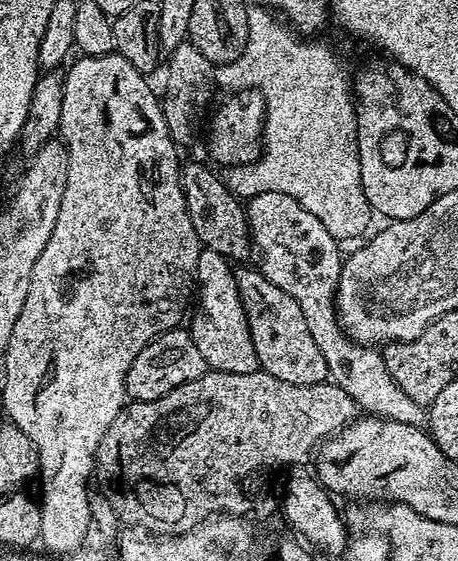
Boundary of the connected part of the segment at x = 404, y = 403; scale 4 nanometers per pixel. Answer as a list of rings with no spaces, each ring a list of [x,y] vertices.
[[[260,193],[259,195],[253,195],[250,200],[245,204],[246,208],[246,220],[248,221],[248,225],[250,226],[250,238],[252,240],[253,246],[256,248],[257,254],[258,251],[261,254],[260,259],[262,263],[260,263],[261,273],[264,274],[266,279],[270,281],[270,283],[276,285],[276,287],[280,287],[282,291],[288,293],[298,305],[300,305],[300,309],[302,309],[304,313],[304,317],[308,324],[308,328],[312,335],[314,341],[318,345],[320,351],[322,351],[326,361],[327,367],[329,371],[329,378],[331,382],[337,384],[340,389],[343,389],[344,393],[352,397],[354,401],[356,401],[358,407],[367,414],[377,418],[384,418],[388,420],[398,420],[401,424],[412,424],[414,426],[423,426],[425,421],[427,420],[427,412],[425,408],[422,408],[420,404],[410,397],[402,389],[400,389],[399,385],[393,377],[391,376],[390,371],[387,369],[385,356],[373,346],[366,345],[355,342],[350,336],[347,336],[340,322],[338,321],[338,312],[336,306],[336,292],[339,285],[339,279],[341,275],[342,269],[342,255],[338,253],[338,247],[340,247],[339,240],[334,239],[332,237],[332,233],[328,233],[328,229],[324,229],[324,225],[320,225],[320,221],[316,217],[312,217],[312,213],[308,213],[308,209],[304,209],[304,205],[300,205],[300,201],[296,201],[292,197],[288,197],[288,193]]]

